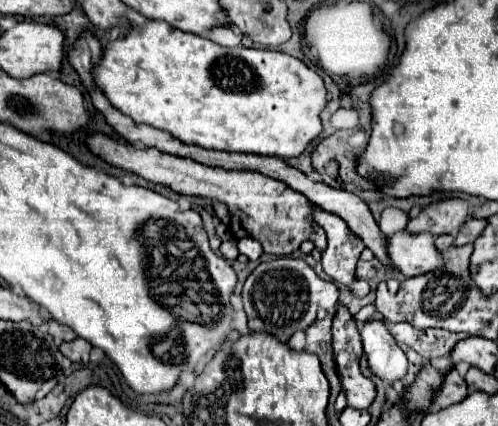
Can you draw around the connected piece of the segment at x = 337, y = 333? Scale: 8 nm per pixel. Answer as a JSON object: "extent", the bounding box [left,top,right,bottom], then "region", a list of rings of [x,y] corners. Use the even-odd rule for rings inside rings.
{"extent":[332,305,374,409],"region":[[[338,305],[332,323],[332,347],[336,373],[352,409],[368,409],[374,401],[374,383],[360,373],[362,343],[356,329],[356,321],[346,305]]]}

